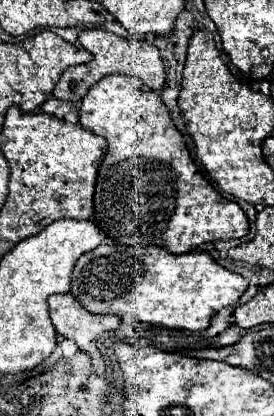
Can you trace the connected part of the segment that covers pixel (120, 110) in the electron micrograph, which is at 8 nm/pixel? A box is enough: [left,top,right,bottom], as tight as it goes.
[79,74,249,254]

